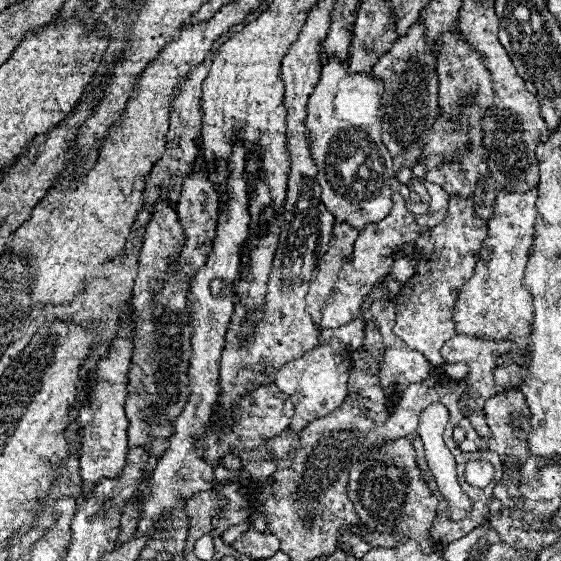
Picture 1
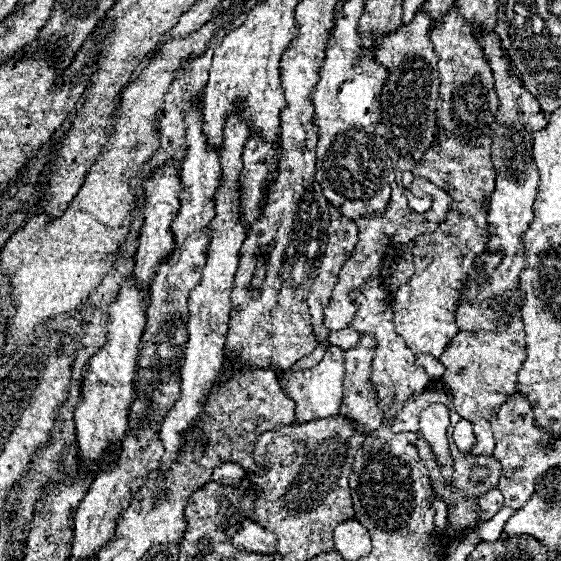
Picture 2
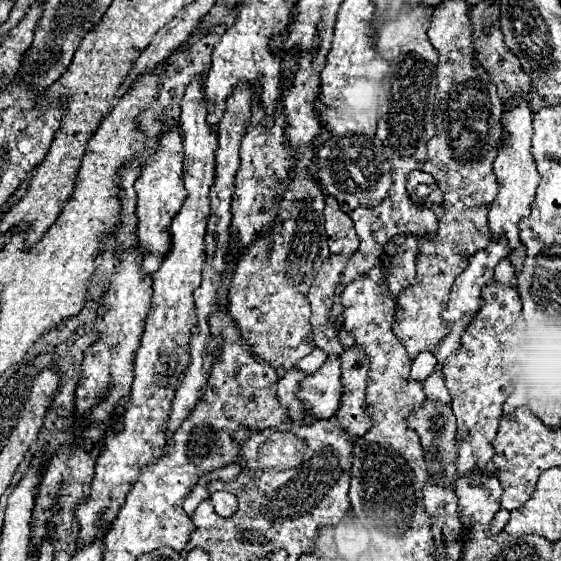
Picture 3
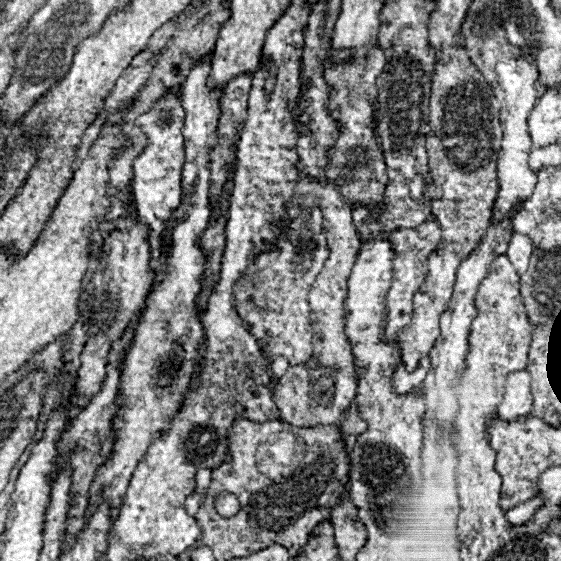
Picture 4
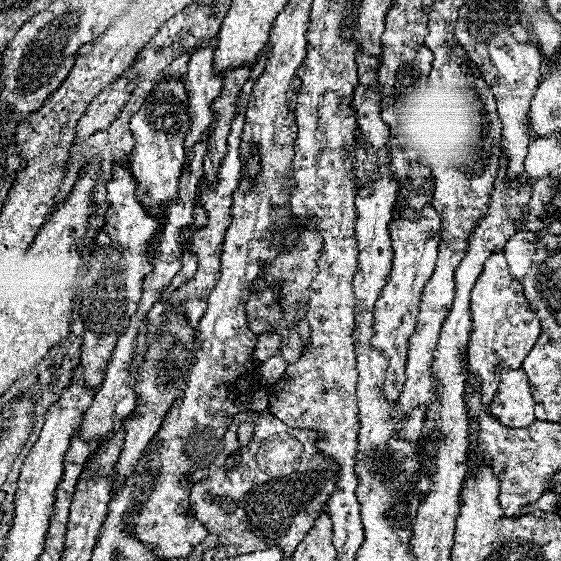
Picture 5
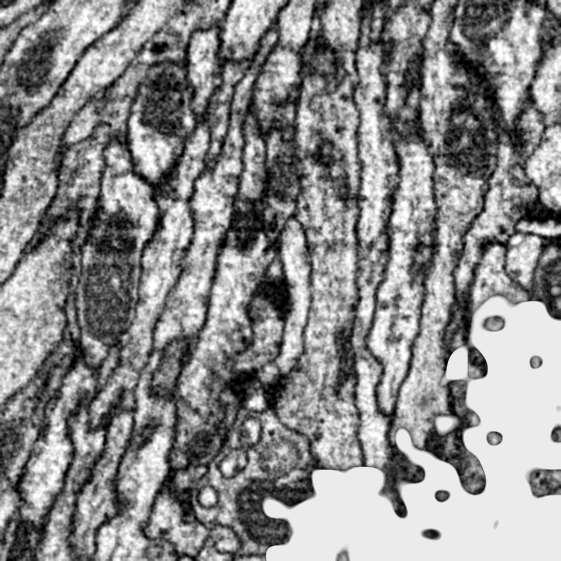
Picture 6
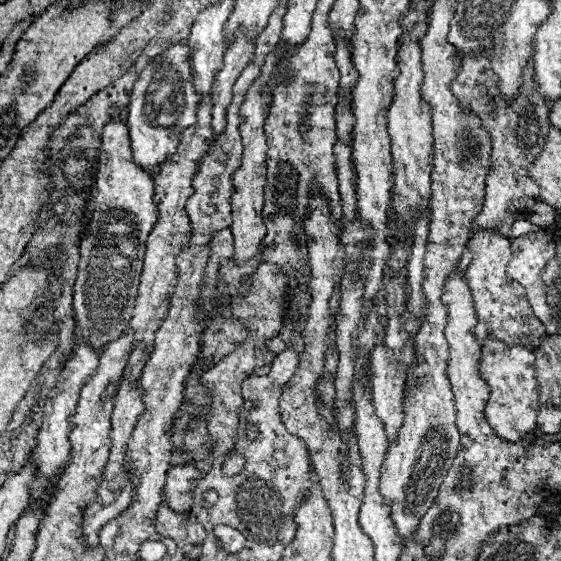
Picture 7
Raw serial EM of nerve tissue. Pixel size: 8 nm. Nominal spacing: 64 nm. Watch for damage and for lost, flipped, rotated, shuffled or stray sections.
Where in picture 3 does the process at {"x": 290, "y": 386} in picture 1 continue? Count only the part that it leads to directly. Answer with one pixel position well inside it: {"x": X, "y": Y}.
{"x": 321, "y": 392}

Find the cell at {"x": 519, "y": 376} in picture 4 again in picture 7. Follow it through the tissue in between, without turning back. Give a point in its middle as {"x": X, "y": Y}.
{"x": 512, "y": 411}

